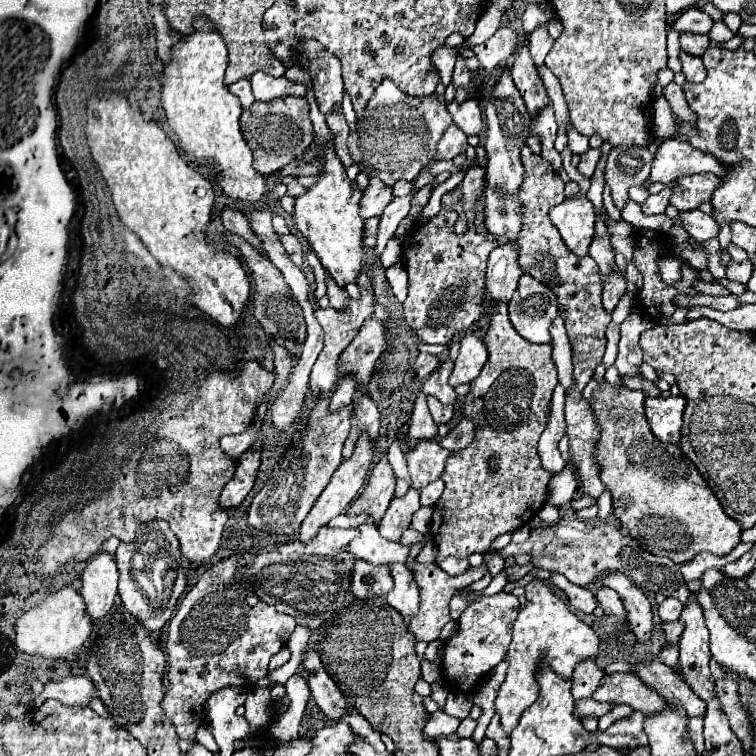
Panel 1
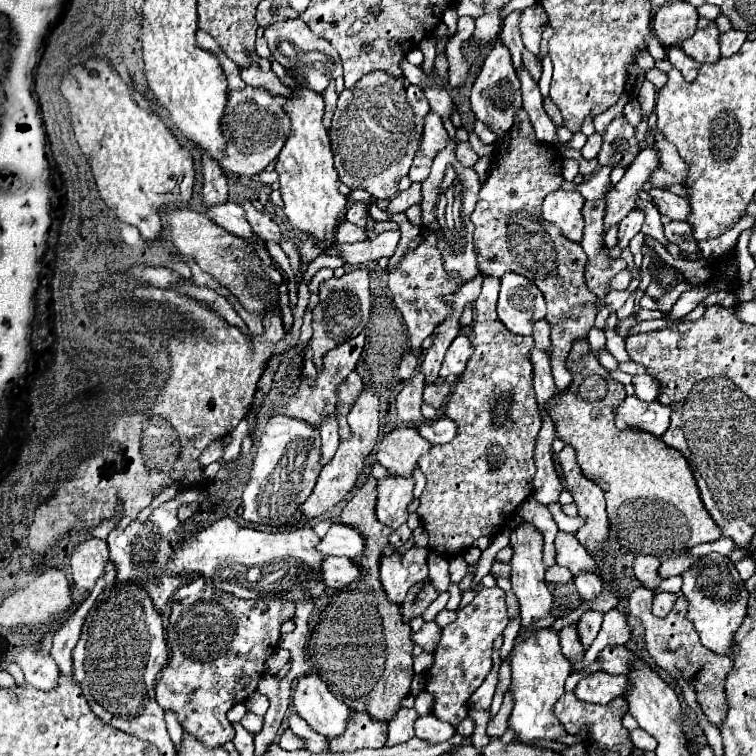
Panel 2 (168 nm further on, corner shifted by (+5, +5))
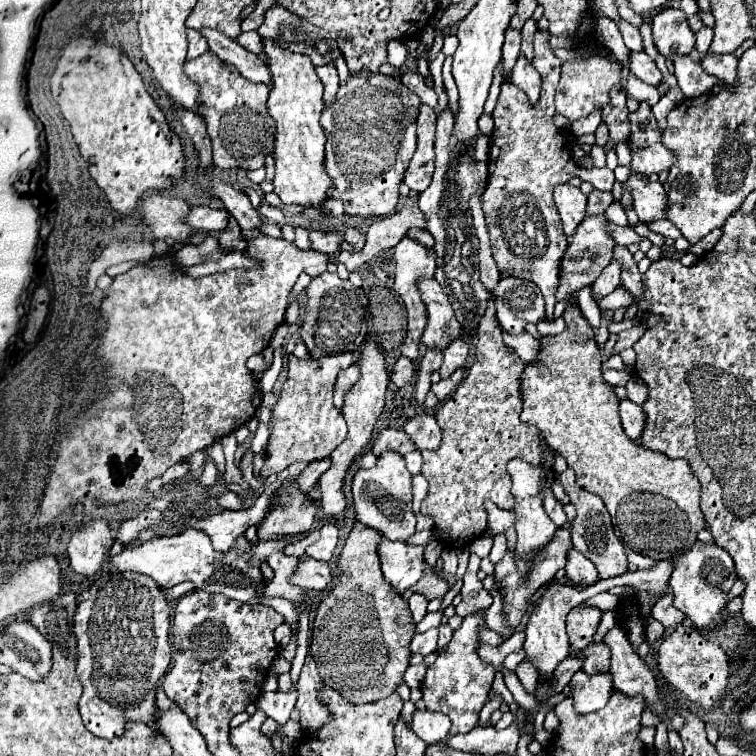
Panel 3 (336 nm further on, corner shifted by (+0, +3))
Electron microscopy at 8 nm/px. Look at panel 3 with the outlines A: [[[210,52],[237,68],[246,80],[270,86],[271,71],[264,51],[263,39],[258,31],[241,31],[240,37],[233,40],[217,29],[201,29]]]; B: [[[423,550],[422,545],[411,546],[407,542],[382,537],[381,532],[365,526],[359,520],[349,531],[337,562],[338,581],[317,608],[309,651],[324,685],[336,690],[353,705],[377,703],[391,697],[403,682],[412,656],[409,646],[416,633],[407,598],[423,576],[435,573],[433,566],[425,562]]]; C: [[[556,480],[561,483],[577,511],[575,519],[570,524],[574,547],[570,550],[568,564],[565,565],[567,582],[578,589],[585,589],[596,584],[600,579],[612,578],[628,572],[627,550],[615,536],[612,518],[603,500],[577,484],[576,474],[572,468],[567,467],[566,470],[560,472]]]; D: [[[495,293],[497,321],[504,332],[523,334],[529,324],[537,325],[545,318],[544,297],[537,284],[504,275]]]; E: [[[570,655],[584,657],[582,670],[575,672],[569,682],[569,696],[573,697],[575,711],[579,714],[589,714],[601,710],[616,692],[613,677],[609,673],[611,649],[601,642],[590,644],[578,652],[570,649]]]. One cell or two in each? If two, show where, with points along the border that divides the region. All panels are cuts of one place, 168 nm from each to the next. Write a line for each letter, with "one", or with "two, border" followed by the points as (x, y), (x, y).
A: two, border (235, 40), (251, 51), (266, 62)
B: two, border (382, 537), (378, 541), (377, 546), (382, 576), (398, 594), (406, 598)
C: two, border (573, 547), (592, 562), (600, 578)
D: one
E: two, border (582, 670), (588, 673), (608, 673)

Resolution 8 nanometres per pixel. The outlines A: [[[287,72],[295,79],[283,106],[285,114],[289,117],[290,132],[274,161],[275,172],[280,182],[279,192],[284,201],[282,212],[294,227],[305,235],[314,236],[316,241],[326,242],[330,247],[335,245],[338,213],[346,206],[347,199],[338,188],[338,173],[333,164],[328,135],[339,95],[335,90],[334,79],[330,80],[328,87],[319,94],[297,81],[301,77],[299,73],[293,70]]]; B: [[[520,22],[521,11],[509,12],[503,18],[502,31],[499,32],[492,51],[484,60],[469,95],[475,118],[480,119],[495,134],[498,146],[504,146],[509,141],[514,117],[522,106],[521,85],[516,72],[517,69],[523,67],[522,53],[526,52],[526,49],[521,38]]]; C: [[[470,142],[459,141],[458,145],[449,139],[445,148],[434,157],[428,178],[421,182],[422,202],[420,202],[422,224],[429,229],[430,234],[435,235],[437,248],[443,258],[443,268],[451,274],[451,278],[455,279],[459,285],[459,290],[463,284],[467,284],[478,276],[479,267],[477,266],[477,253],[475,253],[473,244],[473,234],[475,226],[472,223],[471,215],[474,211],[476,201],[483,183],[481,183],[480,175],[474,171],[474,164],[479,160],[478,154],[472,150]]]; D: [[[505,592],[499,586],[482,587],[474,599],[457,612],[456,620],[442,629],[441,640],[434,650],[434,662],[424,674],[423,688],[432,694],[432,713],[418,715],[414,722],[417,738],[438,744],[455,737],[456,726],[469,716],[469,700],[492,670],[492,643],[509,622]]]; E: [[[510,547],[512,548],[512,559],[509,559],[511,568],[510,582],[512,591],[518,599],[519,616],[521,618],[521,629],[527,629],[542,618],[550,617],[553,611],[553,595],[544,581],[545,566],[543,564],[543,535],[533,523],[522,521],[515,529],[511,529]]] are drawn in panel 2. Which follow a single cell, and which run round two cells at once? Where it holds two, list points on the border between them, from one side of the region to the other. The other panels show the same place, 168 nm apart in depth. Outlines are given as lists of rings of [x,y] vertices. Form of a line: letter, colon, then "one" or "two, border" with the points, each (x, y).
A: two, border (321, 93), (324, 100), (322, 122), (327, 129)
B: two, border (498, 37), (507, 48), (512, 64), (516, 69)
C: two, border (457, 145), (455, 147), (457, 159), (463, 165), (472, 167)
D: two, border (431, 713), (439, 719), (447, 721), (454, 728)
E: one

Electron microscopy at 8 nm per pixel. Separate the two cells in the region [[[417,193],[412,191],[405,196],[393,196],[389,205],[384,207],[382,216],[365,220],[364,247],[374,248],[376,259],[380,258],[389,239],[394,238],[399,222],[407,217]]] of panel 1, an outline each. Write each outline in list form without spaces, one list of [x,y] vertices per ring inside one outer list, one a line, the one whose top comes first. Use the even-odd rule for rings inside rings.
[[[418,191],[409,192],[405,196],[393,196],[389,205],[384,207],[377,233],[377,244],[375,245],[375,258],[379,259],[389,239],[394,238],[399,222],[406,218],[412,207],[413,198]]]
[[[380,216],[369,218],[365,220],[364,229],[364,247],[375,248],[377,244],[377,233],[380,223]]]

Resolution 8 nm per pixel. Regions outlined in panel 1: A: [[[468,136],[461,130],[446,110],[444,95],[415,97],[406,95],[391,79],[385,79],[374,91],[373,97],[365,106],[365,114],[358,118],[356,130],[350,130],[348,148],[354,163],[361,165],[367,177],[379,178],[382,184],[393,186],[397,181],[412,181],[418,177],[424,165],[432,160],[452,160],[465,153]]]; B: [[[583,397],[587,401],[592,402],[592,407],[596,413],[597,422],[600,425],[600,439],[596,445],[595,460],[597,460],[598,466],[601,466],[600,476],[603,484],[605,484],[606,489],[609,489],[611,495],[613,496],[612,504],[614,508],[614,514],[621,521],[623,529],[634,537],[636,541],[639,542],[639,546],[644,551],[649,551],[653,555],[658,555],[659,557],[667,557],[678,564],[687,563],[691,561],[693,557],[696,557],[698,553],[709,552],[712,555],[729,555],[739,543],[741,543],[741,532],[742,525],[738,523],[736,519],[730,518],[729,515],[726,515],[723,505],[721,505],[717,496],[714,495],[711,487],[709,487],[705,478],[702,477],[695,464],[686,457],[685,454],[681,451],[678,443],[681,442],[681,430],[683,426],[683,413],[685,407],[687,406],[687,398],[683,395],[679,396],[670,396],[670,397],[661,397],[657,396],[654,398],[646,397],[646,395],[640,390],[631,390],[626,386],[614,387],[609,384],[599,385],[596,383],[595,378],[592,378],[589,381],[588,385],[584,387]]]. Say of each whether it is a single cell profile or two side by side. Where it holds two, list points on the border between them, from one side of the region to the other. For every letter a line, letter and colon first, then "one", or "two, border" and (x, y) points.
A: two, border (452, 122), (444, 130), (436, 143), (434, 159)
B: two, border (646, 397), (643, 400), (643, 405), (649, 430), (661, 441), (677, 444)

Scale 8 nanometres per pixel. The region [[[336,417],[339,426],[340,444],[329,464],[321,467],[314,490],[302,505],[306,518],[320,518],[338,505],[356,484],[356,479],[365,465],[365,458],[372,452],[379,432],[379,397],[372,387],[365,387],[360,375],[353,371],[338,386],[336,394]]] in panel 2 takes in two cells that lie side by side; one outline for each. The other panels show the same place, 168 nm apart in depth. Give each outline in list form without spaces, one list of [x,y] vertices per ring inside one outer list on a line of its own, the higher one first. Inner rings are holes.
[[[355,371],[349,374],[348,378],[338,386],[336,394],[336,417],[339,426],[340,441],[350,438],[351,431],[347,422],[347,415],[350,412],[350,408],[352,408],[352,404],[356,401],[358,394],[362,393],[363,388],[365,388],[364,382]]]
[[[365,387],[362,389],[362,393],[358,394],[350,412],[348,412],[347,422],[351,431],[350,438],[341,441],[332,461],[321,467],[314,490],[302,505],[306,518],[320,518],[324,513],[338,505],[356,484],[356,479],[365,465],[364,460],[374,449],[379,436],[379,397],[374,388]]]

